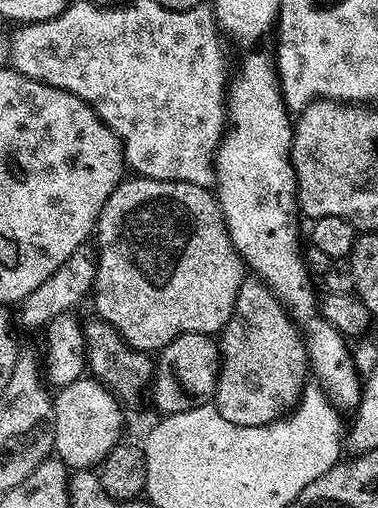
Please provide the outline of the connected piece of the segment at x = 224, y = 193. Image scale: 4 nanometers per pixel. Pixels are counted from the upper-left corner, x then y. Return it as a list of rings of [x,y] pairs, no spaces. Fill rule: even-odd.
[[[248,51],[240,59],[240,68],[235,68],[228,84],[226,96],[227,130],[216,150],[214,164],[214,194],[222,209],[226,229],[234,249],[244,260],[247,270],[261,279],[280,298],[289,315],[302,328],[304,344],[308,350],[308,361],[313,376],[317,375],[319,386],[324,388],[328,400],[337,409],[355,408],[360,402],[362,379],[356,370],[350,343],[340,330],[320,317],[318,291],[312,288],[314,282],[300,247],[300,223],[296,202],[296,170],[292,167],[292,136],[294,119],[284,103],[280,91],[280,77],[276,73],[276,61],[264,51]]]

